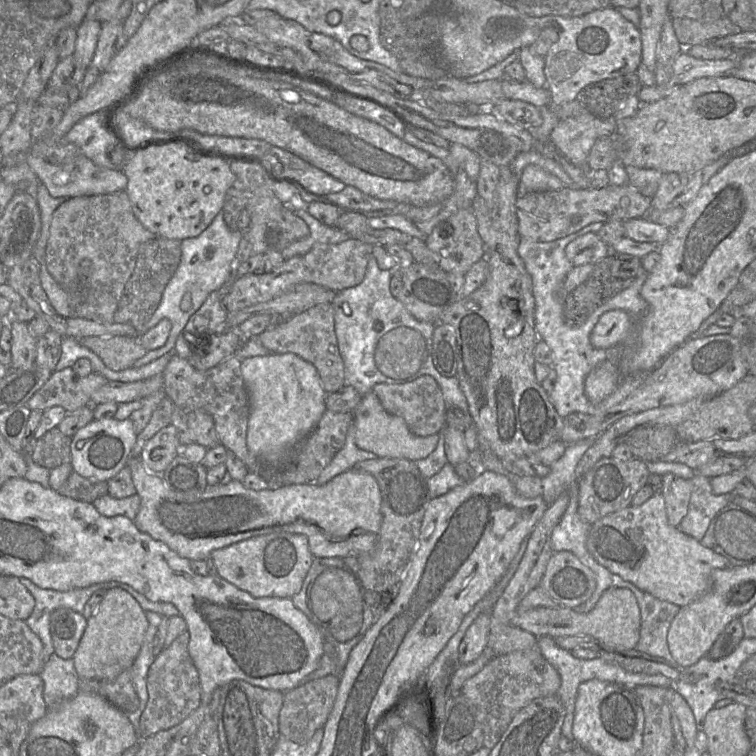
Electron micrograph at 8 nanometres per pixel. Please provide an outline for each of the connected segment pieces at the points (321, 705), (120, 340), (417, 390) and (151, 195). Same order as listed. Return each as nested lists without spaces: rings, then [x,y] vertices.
[[[329,674],[319,679],[305,681],[285,692],[278,721],[280,735],[297,744],[307,743],[317,730],[324,727],[334,707],[339,684],[340,677]]]
[[[90,336],[77,340],[113,371],[132,367],[148,352],[139,340],[127,336]]]
[[[429,375],[421,376],[405,384],[380,383],[372,390],[384,409],[405,420],[409,430],[416,436],[426,437],[438,434],[446,426],[447,406],[441,388]]]
[[[182,143],[150,146],[129,154],[121,170],[127,176],[125,191],[131,202],[132,211],[139,222],[157,237],[179,241],[196,237],[209,226],[222,210],[227,191],[235,181],[230,162],[194,154]]]

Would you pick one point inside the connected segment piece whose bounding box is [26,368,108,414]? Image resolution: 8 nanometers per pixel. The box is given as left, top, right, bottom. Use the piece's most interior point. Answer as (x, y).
(66, 389)

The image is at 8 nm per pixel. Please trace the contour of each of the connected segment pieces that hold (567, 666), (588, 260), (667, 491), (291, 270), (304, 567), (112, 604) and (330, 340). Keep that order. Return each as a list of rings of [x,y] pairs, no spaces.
[[[549,636],[538,637],[537,648],[540,650],[544,658],[557,670],[561,678],[561,685],[557,692],[565,710],[566,716],[562,725],[562,735],[569,739],[574,739],[572,733],[572,725],[575,711],[575,701],[577,696],[578,686],[587,680],[598,679],[611,683],[620,684],[630,690],[633,690],[639,685],[653,685],[668,688],[675,684],[674,680],[666,677],[663,674],[649,674],[631,672],[623,667],[613,664],[603,657],[594,659],[580,659],[574,657],[569,650],[563,649],[558,646],[555,639]]]
[[[592,232],[575,239],[565,249],[566,256],[574,267],[595,264],[610,252],[610,247]]]
[[[672,473],[662,476],[662,494],[669,523],[678,527],[688,513],[692,493],[692,479],[684,479]]]
[[[353,238],[339,244],[316,243],[305,255],[284,260],[280,267],[270,273],[246,274],[237,277],[223,299],[223,305],[227,312],[235,312],[269,301],[301,283],[316,284],[335,292],[355,287],[362,283],[366,276],[372,247]]]
[[[275,533],[252,537],[214,550],[210,556],[217,575],[256,598],[292,598],[302,588],[314,556],[309,550],[308,539],[302,534]]]
[[[116,587],[106,591],[94,614],[87,619],[87,626],[74,653],[73,661],[79,679],[114,680],[123,671],[132,668],[148,628],[146,612],[127,591]]]
[[[331,303],[319,304],[303,313],[284,318],[261,333],[258,338],[272,354],[293,353],[311,363],[317,369],[326,393],[336,392],[345,386],[345,366],[338,347]]]

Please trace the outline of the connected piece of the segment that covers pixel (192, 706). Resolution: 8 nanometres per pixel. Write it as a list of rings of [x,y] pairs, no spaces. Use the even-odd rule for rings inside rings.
[[[185,631],[155,655],[148,671],[149,698],[140,718],[139,739],[178,725],[201,704],[200,678],[188,653],[188,642],[189,634]]]

